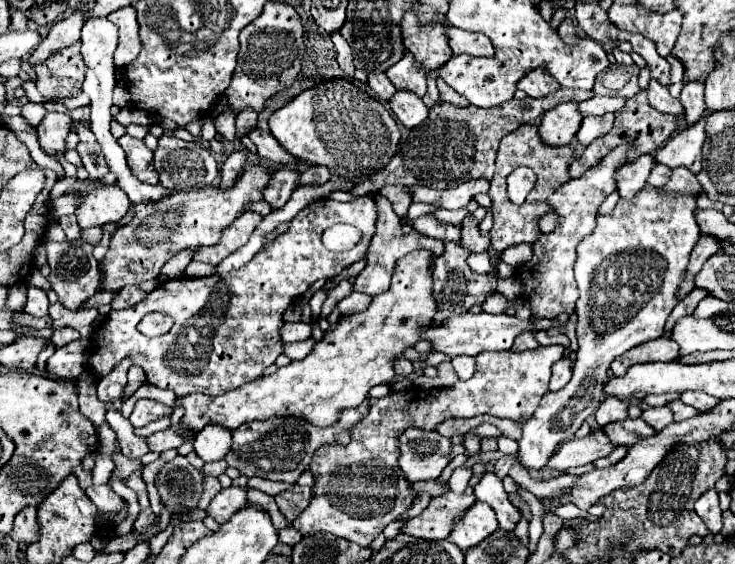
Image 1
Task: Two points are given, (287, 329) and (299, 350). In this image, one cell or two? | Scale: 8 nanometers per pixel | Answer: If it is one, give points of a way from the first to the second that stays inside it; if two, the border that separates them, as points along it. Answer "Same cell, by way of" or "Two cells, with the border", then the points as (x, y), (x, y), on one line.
Two cells, with the border (283, 344), (303, 341), (309, 339), (312, 336)

